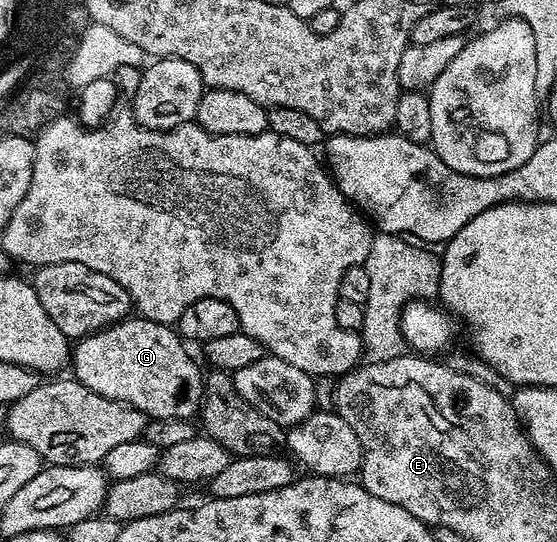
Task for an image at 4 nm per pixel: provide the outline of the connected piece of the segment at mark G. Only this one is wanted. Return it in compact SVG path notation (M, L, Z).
M128 318L117 324L110 324L91 336L85 336L73 348L74 379L79 380L89 390L110 400L128 404L152 420L191 420L200 411L203 403L204 369L199 369L187 357L188 345L184 343L176 329L170 324L158 324L142 318Z

